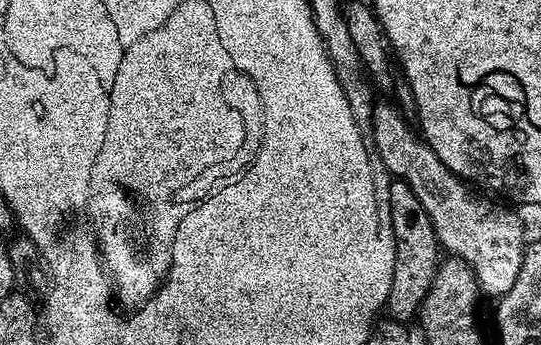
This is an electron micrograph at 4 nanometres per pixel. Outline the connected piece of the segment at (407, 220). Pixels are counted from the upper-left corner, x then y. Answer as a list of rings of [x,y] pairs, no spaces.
[[[393,179],[387,198],[387,225],[393,234],[395,243],[395,275],[391,275],[391,291],[387,302],[387,313],[394,321],[409,323],[421,312],[421,305],[427,299],[427,291],[431,291],[431,283],[437,274],[439,264],[439,246],[435,227],[423,211],[423,203],[419,203],[419,195],[406,183]]]

